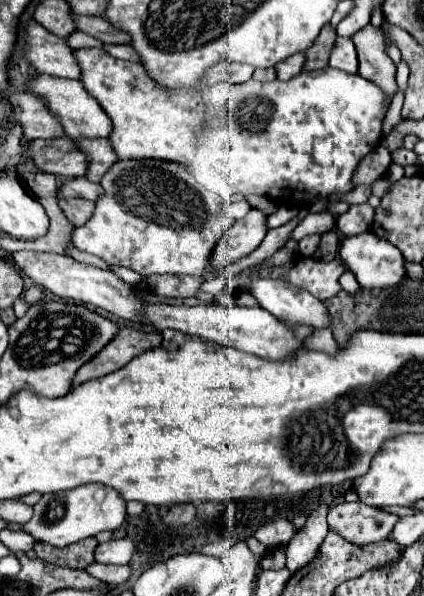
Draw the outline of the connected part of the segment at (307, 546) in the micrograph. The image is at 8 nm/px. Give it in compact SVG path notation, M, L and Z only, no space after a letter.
M321 502L311 516L307 518L305 526L297 532L297 536L287 544L285 554L287 554L287 570L297 572L305 564L313 560L313 556L319 552L319 546L323 544L327 536L327 504Z

